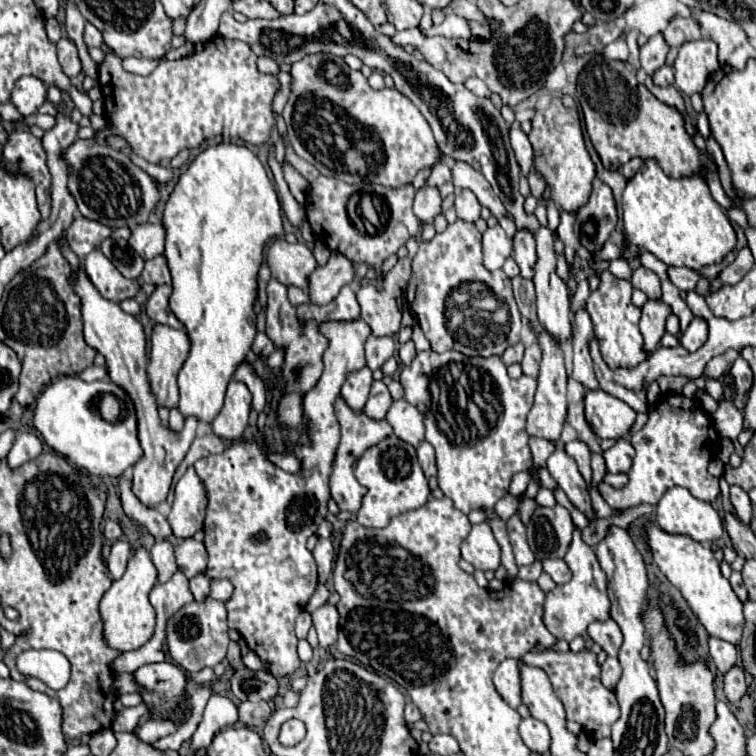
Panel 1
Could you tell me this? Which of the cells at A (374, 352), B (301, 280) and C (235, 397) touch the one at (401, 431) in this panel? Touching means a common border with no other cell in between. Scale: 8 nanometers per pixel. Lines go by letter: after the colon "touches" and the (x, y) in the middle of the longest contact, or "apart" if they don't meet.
A: apart
B: apart
C: apart

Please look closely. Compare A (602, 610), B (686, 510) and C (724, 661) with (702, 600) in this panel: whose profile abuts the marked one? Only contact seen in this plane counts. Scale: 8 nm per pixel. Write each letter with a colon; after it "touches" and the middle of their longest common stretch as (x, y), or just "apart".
A: apart
B: touches (680, 534)
C: touches (723, 639)

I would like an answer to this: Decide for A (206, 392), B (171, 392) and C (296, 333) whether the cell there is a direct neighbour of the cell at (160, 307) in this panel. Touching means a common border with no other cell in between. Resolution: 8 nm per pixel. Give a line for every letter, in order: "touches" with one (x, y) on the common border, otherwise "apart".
A: touches (171, 308)
B: touches (169, 325)
C: apart

